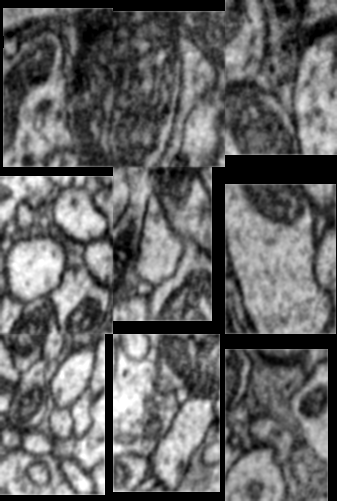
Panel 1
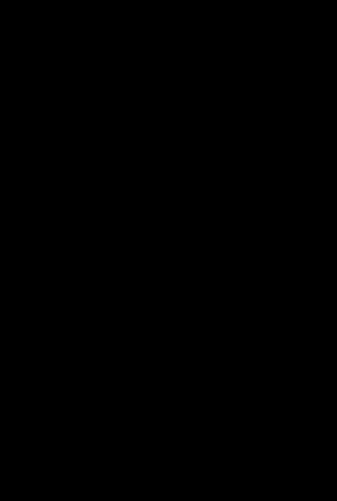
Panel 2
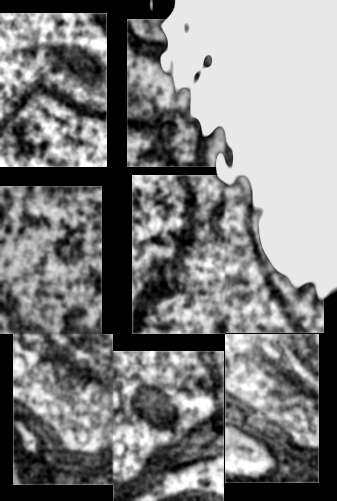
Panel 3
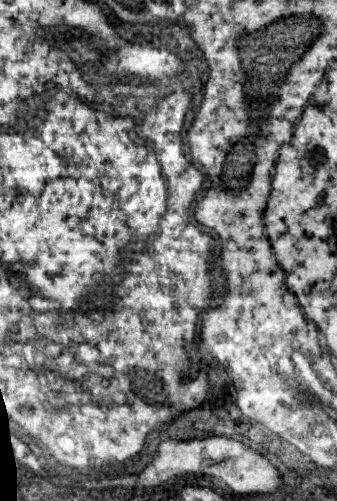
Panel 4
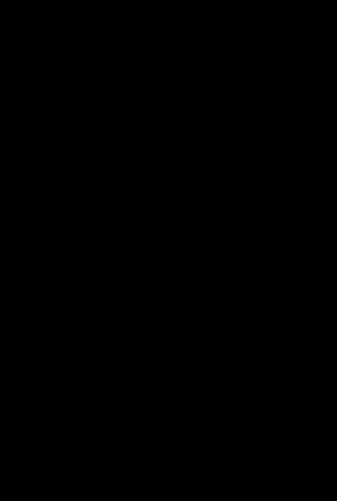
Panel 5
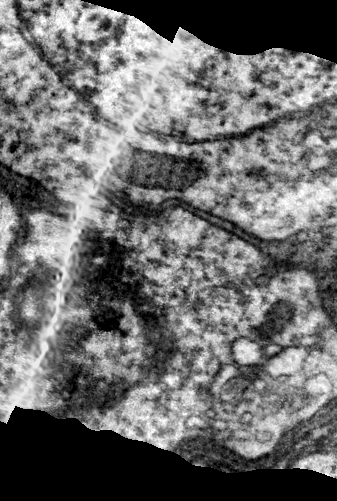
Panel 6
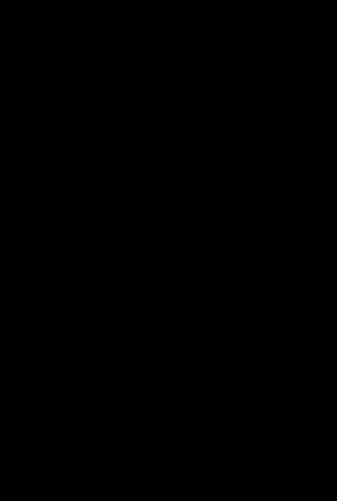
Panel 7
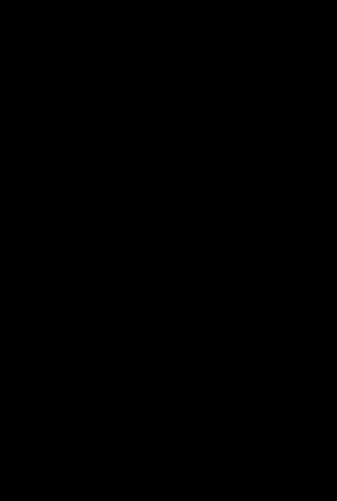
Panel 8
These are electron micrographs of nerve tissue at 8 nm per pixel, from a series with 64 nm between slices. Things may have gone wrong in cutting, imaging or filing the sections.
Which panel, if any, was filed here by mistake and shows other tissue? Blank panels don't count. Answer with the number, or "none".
1

